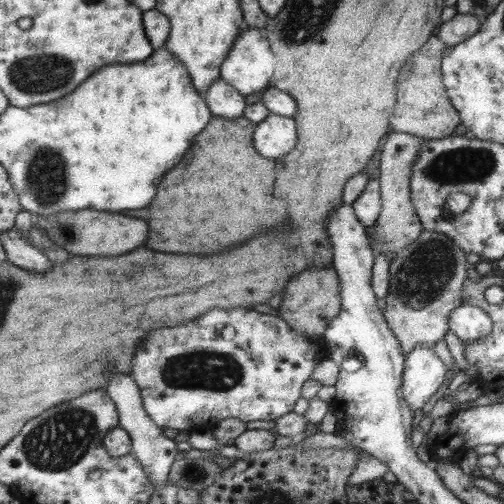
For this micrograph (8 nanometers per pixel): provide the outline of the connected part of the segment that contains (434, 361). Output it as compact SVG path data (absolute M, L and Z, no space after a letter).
M416 346L406 356L403 372L404 400L412 410L420 410L440 390L447 368L433 348Z

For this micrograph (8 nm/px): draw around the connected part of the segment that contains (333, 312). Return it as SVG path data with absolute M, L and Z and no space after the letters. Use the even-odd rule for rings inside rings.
M333 265L314 267L302 271L290 280L282 291L282 301L275 313L287 321L296 332L304 332L308 336L323 336L328 323L342 310L339 293L340 279Z

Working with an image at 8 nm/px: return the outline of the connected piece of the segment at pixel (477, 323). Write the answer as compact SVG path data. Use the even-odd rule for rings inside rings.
M462 303L451 312L451 331L460 337L465 344L480 340L493 329L493 318L486 314L479 305Z

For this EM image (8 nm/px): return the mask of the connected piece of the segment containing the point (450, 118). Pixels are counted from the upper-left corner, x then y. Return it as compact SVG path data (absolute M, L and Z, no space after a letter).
M432 36L428 40L428 44L424 44L424 48L420 48L420 52L414 52L406 60L406 64L400 72L402 76L396 78L398 92L396 92L396 108L392 114L394 132L412 134L412 136L424 138L424 140L440 139L450 137L458 124L461 124L458 112L452 108L454 105L450 104L447 90L444 90L446 86L442 84L442 78L440 78L440 58L447 47L438 36Z

